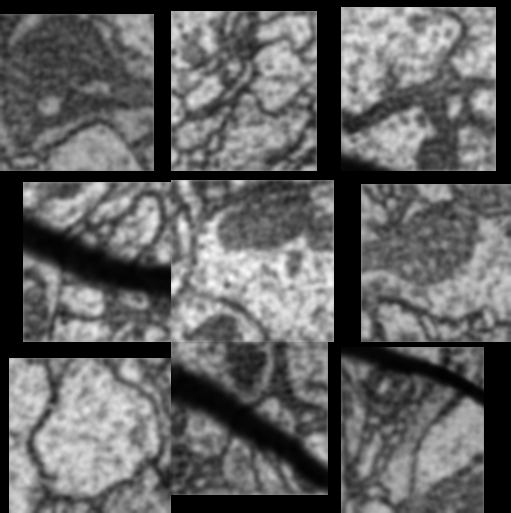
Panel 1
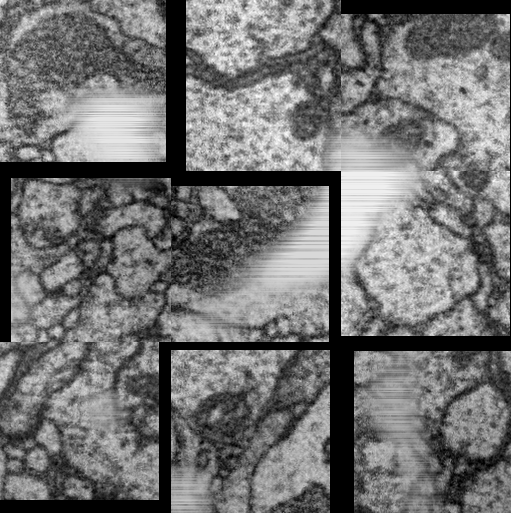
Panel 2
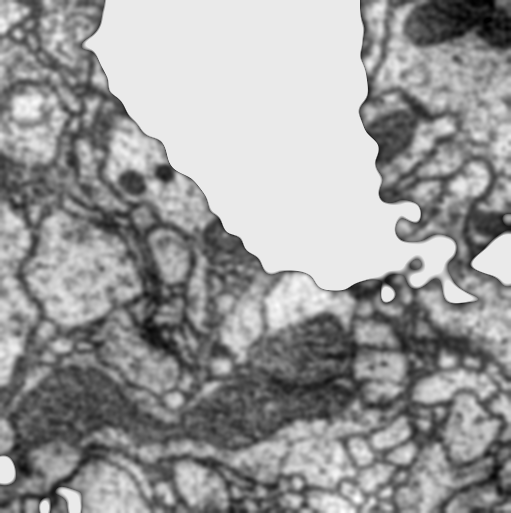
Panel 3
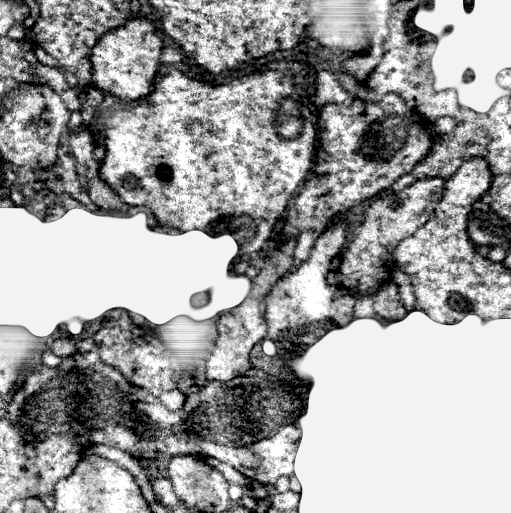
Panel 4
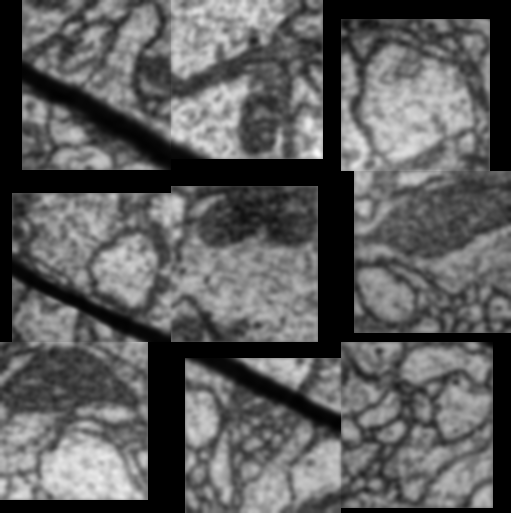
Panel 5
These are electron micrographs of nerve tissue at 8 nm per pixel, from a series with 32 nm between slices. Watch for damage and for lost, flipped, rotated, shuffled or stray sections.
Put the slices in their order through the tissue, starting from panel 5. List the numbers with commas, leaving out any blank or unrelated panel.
5, 4, 3, 2, 1

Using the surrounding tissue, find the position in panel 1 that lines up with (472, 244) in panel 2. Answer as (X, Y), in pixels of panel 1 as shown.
(157, 402)

